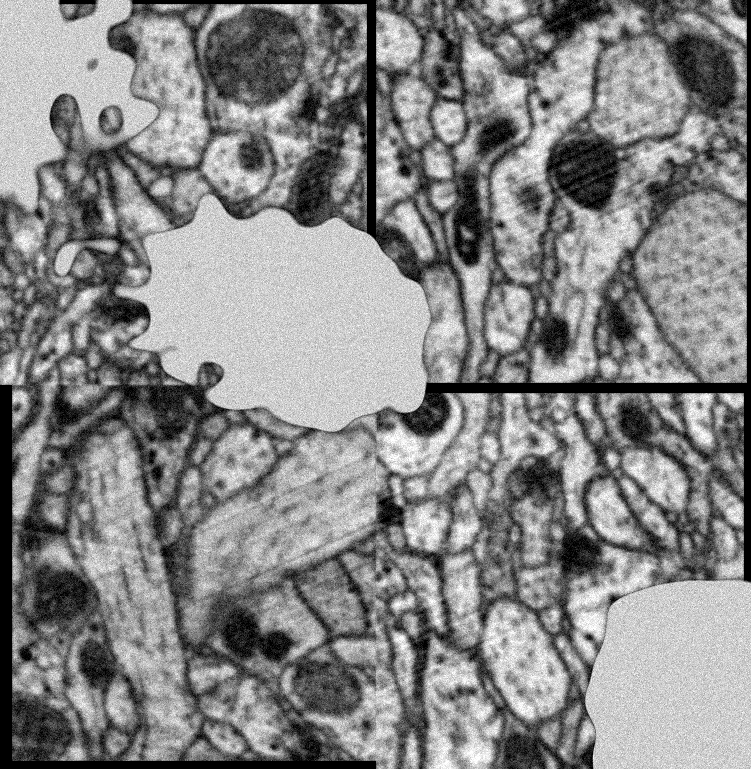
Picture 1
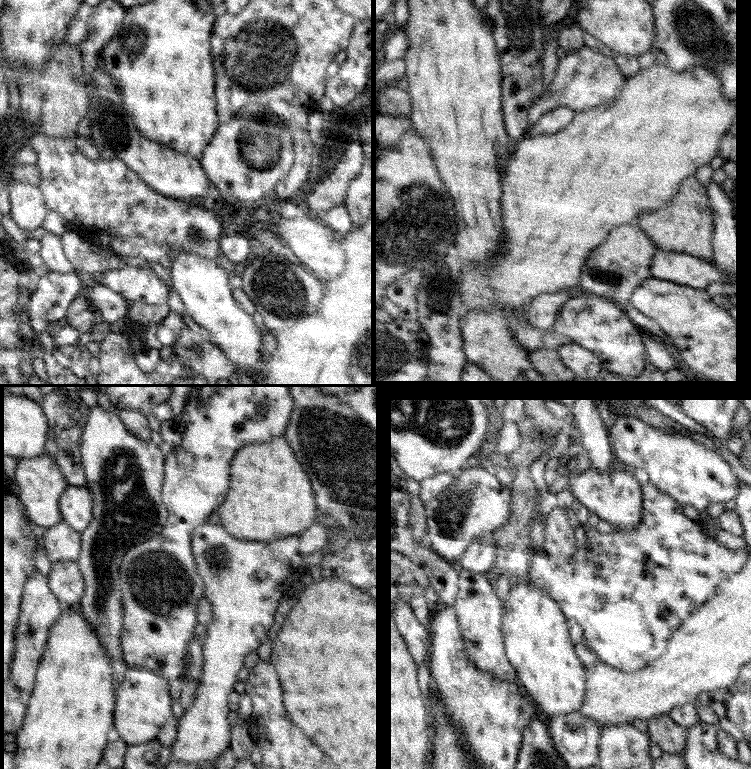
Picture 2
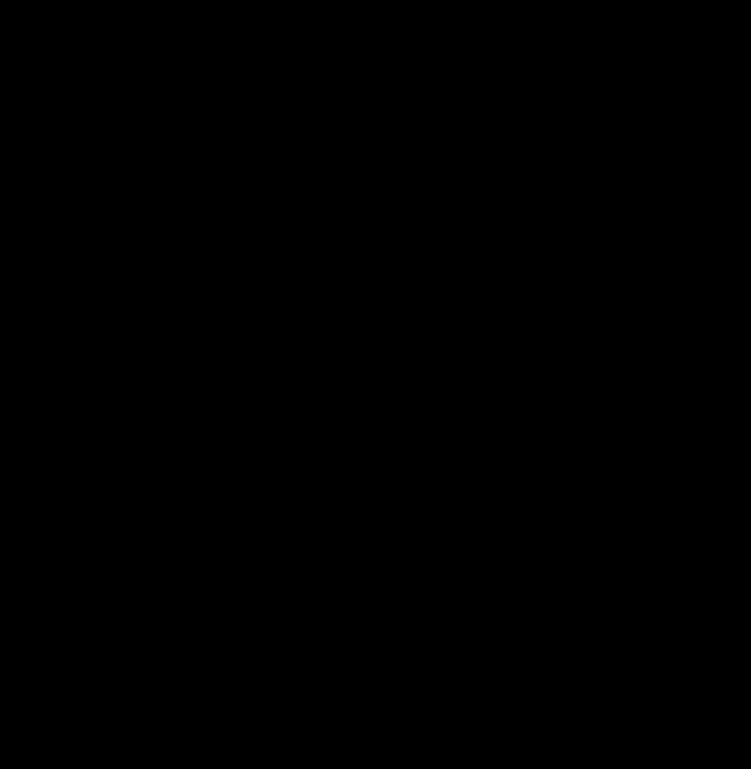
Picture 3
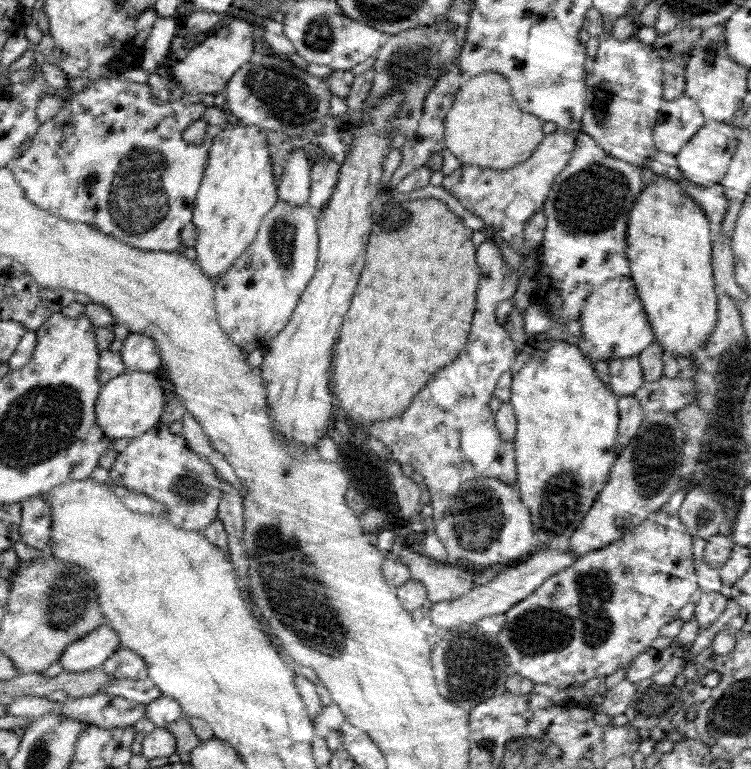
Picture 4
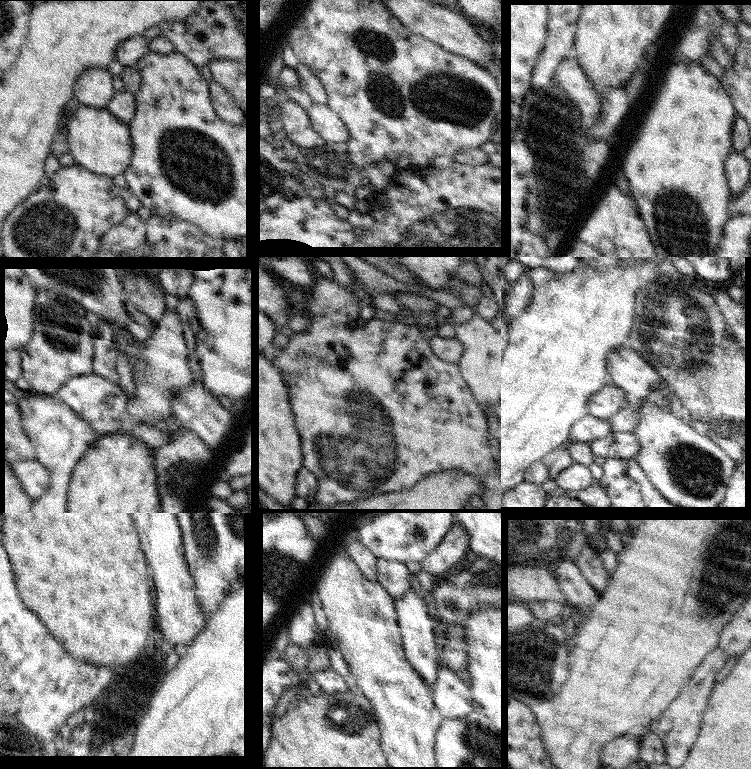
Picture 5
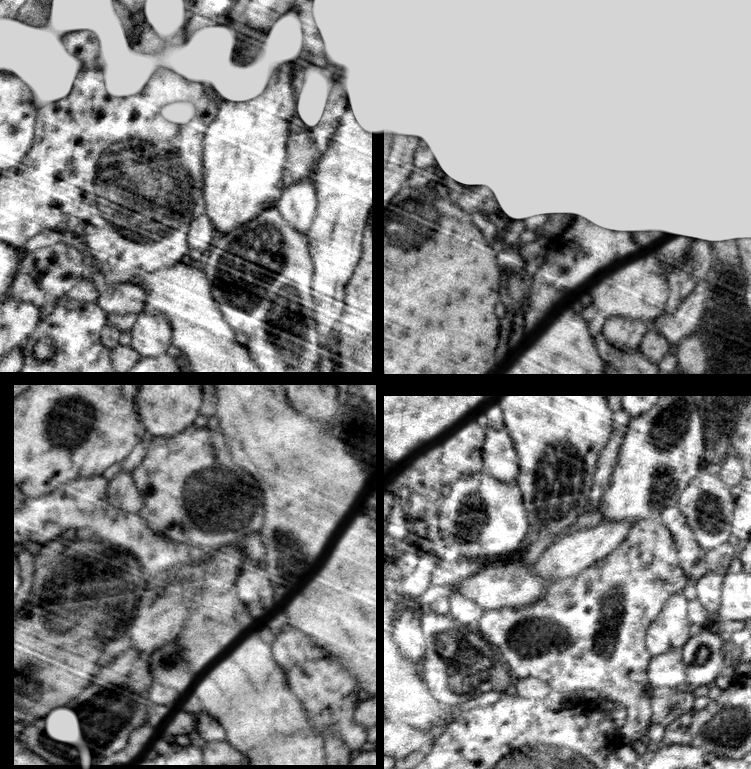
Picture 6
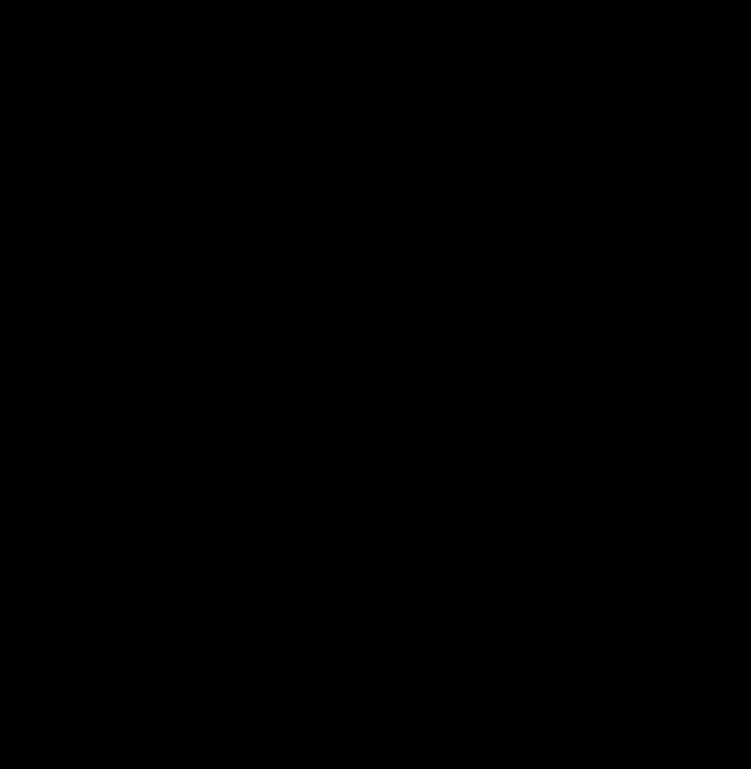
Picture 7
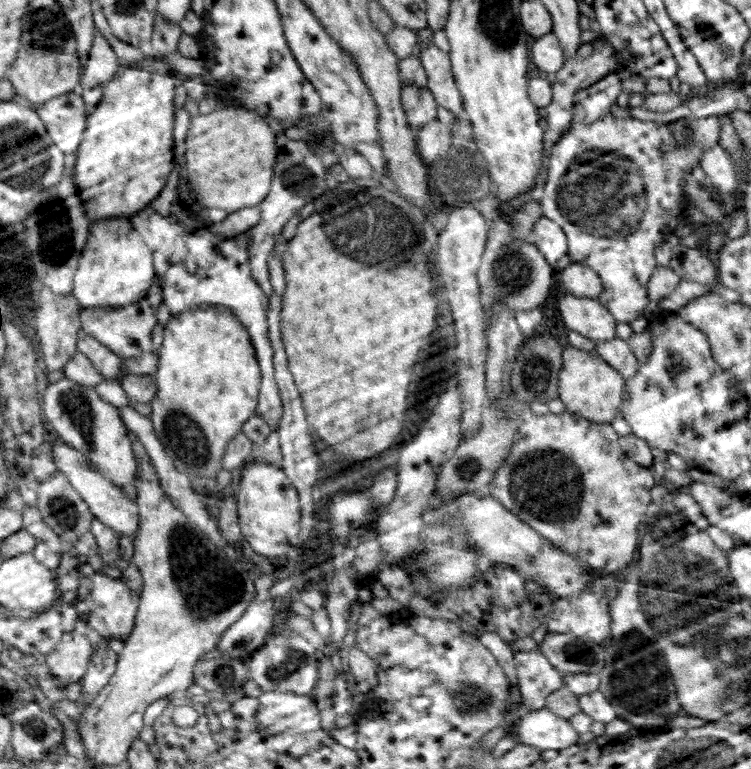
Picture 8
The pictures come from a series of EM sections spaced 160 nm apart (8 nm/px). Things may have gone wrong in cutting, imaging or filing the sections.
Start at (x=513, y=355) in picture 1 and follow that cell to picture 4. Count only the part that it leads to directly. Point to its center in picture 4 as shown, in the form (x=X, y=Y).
(x=626, y=375)

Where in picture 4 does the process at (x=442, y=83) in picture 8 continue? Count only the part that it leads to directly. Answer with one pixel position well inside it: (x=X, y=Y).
(x=323, y=35)

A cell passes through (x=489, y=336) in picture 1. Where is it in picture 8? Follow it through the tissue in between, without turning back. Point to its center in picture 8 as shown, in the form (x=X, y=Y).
(x=114, y=271)

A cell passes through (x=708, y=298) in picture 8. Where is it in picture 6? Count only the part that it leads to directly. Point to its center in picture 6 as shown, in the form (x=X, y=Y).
(x=10, y=323)

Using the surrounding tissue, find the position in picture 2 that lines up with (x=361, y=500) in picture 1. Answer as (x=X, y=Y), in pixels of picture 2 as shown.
(x=709, y=121)

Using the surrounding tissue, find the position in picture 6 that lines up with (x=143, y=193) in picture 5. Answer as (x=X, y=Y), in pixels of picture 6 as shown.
(x=118, y=457)

